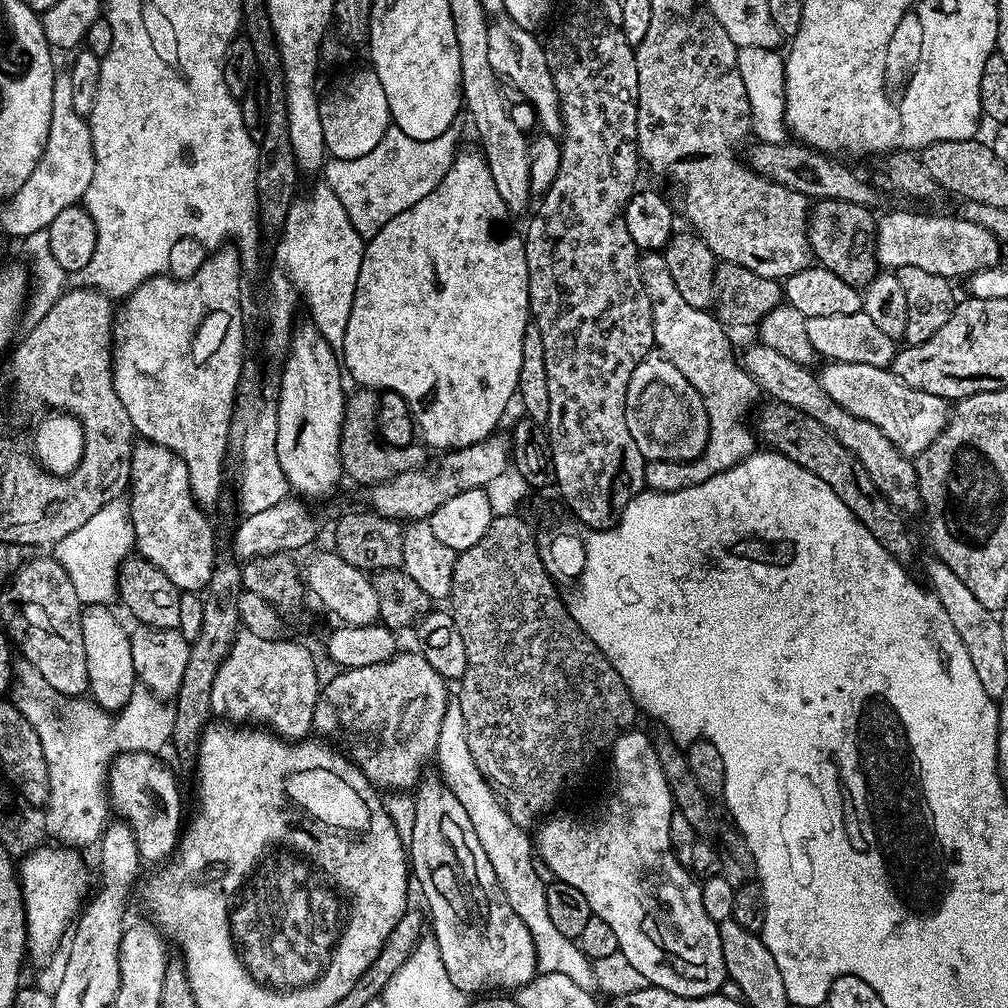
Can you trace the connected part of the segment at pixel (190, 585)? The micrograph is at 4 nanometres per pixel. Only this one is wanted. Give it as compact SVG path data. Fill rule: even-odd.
M137 443L132 449L130 503L136 525L135 551L166 574L176 589L195 593L207 589L218 552L212 524L192 496L186 462L157 444ZM144 500L152 500L152 504L144 504Z

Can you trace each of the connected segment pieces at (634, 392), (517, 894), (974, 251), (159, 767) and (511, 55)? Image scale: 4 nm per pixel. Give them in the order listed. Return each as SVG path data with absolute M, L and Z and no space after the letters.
M653 350L638 362L634 374L630 374L630 386L626 390L626 426L630 426L630 438L638 442L638 450L645 461L649 460L679 460L687 462L696 460L704 455L704 448L708 444L708 430L710 427L710 408L704 403L704 398L694 390L694 386L666 358L664 353Z
M454 770L452 781L444 782L444 785L452 791L454 798L458 798L458 802L462 802L470 823L474 826L474 834L478 834L478 842L482 842L482 850L486 850L486 858L490 858L490 866L494 866L494 874L514 914L518 914L518 918L522 918L522 922L530 930L539 971L566 974L566 978L574 978L574 982L578 982L582 990L605 992L605 997L608 998L634 994L645 988L646 982L642 974L638 974L638 970L628 965L620 951L592 961L583 953L577 941L566 938L566 934L558 934L554 922L550 922L546 914L546 884L545 881L540 881L540 876L536 873L538 864L534 859L534 844L529 833L519 828L510 818L510 814L506 814L503 804L487 780L469 778L462 775L462 770Z
M892 212L889 216L880 216L876 225L876 258L885 269L895 270L902 266L919 266L930 274L957 278L971 277L981 270L988 270L1000 256L1001 241L990 230L974 222L956 216L923 216L920 212Z
M121 752L108 766L106 785L111 811L130 826L134 842L138 842L141 861L148 863L149 860L152 864L167 861L175 853L185 819L180 805L180 784L160 759L150 752Z
M496 18L487 25L488 49L490 50L490 66L496 71L497 77L505 85L513 84L526 99L532 103L536 116L545 133L559 137L562 132L560 119L560 99L554 90L554 82L550 74L550 66L546 62L544 44L536 41L531 31L520 28L507 18Z

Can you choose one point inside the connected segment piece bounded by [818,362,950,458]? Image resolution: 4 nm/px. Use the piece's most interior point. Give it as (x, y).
(912, 420)

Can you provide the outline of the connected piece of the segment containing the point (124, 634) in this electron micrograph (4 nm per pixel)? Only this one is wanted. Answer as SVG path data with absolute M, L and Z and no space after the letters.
M102 604L87 605L82 611L82 646L86 646L86 670L89 693L93 703L104 711L117 713L129 701L138 686L134 658L130 654L130 632L120 625L111 607Z

